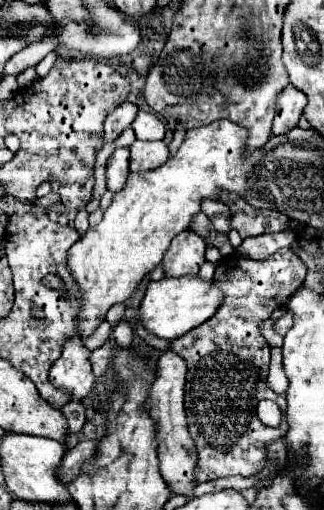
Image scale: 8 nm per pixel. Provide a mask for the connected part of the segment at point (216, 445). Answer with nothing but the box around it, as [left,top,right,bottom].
[170,248,306,482]

